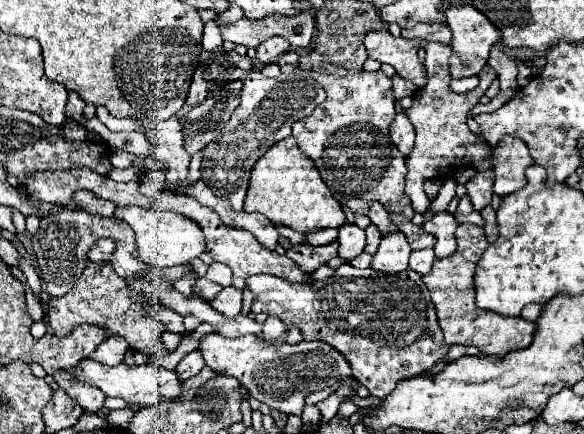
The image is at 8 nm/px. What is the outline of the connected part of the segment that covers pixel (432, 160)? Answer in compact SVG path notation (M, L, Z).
M430 42L426 46L426 72L428 72L428 84L420 90L414 92L412 96L412 106L406 110L412 126L416 128L416 146L412 154L406 158L408 174L406 174L406 194L412 202L414 212L424 214L430 208L430 200L424 192L423 184L426 178L436 178L436 176L446 176L452 174L454 168L458 168L462 162L478 162L486 158L490 146L486 142L480 142L470 130L468 130L468 112L472 106L480 102L480 98L486 94L488 86L496 78L494 68L484 66L480 72L480 84L466 92L466 94L456 94L450 90L450 74L448 74L448 58L436 58L436 54L450 54L452 48L448 44L440 42Z

